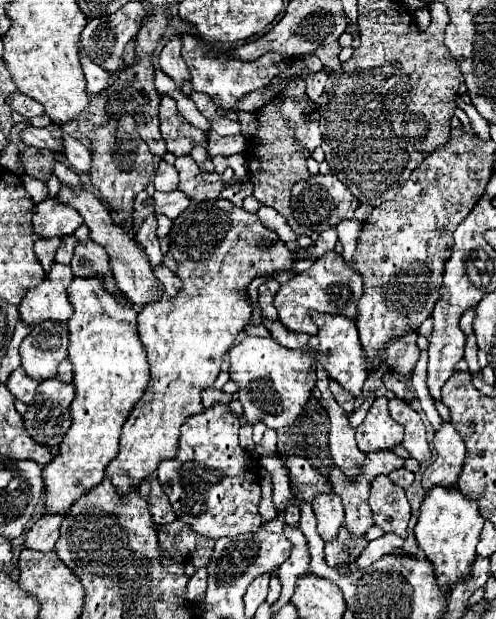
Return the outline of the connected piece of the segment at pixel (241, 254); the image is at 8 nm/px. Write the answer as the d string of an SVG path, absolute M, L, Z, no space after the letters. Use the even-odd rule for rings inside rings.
M213 199L213 201L201 201L201 203L191 201L189 209L185 209L185 213L177 217L177 221L173 221L169 243L171 243L171 255L179 263L177 275L183 281L183 289L179 297L173 297L173 299L165 297L165 301L157 301L139 311L139 319L137 319L139 339L147 349L151 381L139 405L135 405L135 409L131 411L129 419L123 425L119 455L105 469L105 477L113 483L121 499L127 497L127 493L139 487L145 479L153 477L161 461L173 459L177 455L179 429L183 421L203 411L201 391L215 383L217 375L221 373L219 367L221 367L223 355L231 349L235 337L243 331L243 327L249 325L253 309L247 297L247 289L251 281L257 277L281 271L285 267L291 267L293 263L293 253L277 237L275 231L271 233L261 225L261 221L257 221L253 213L247 213L241 207L235 207L227 199Z

